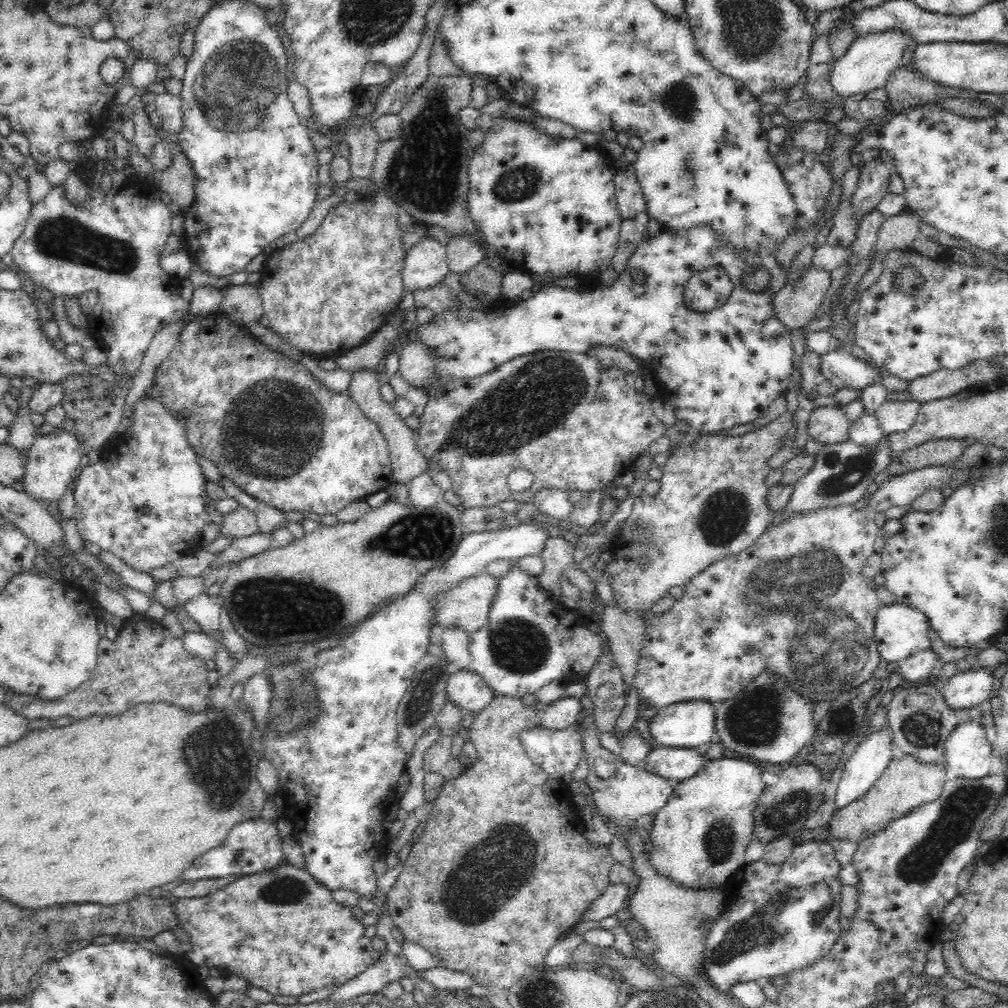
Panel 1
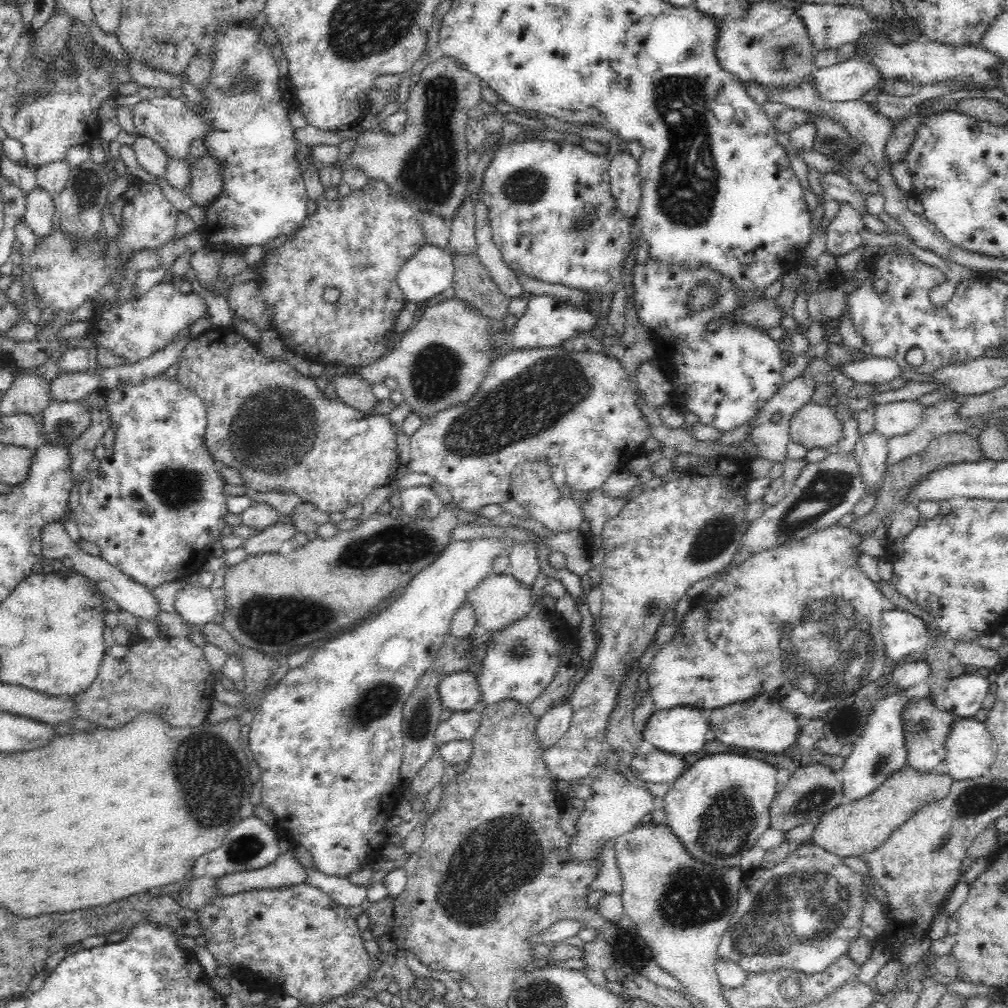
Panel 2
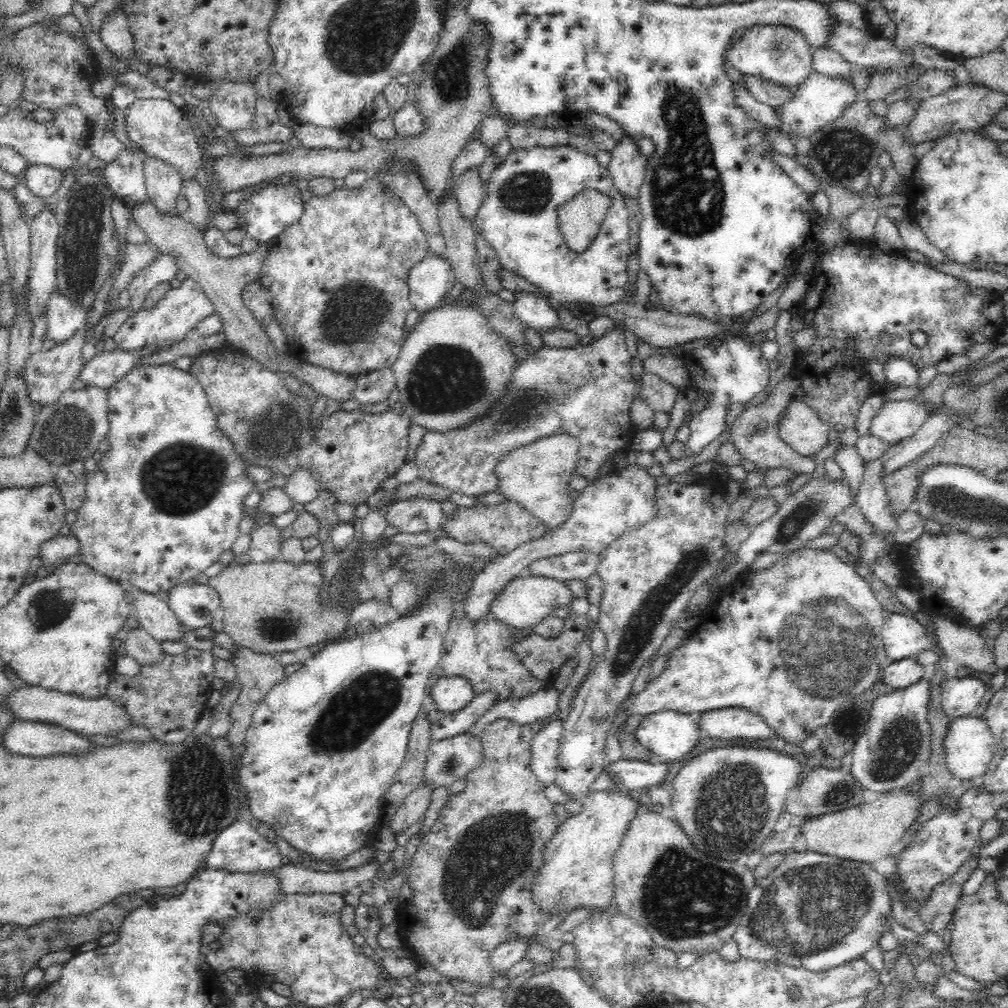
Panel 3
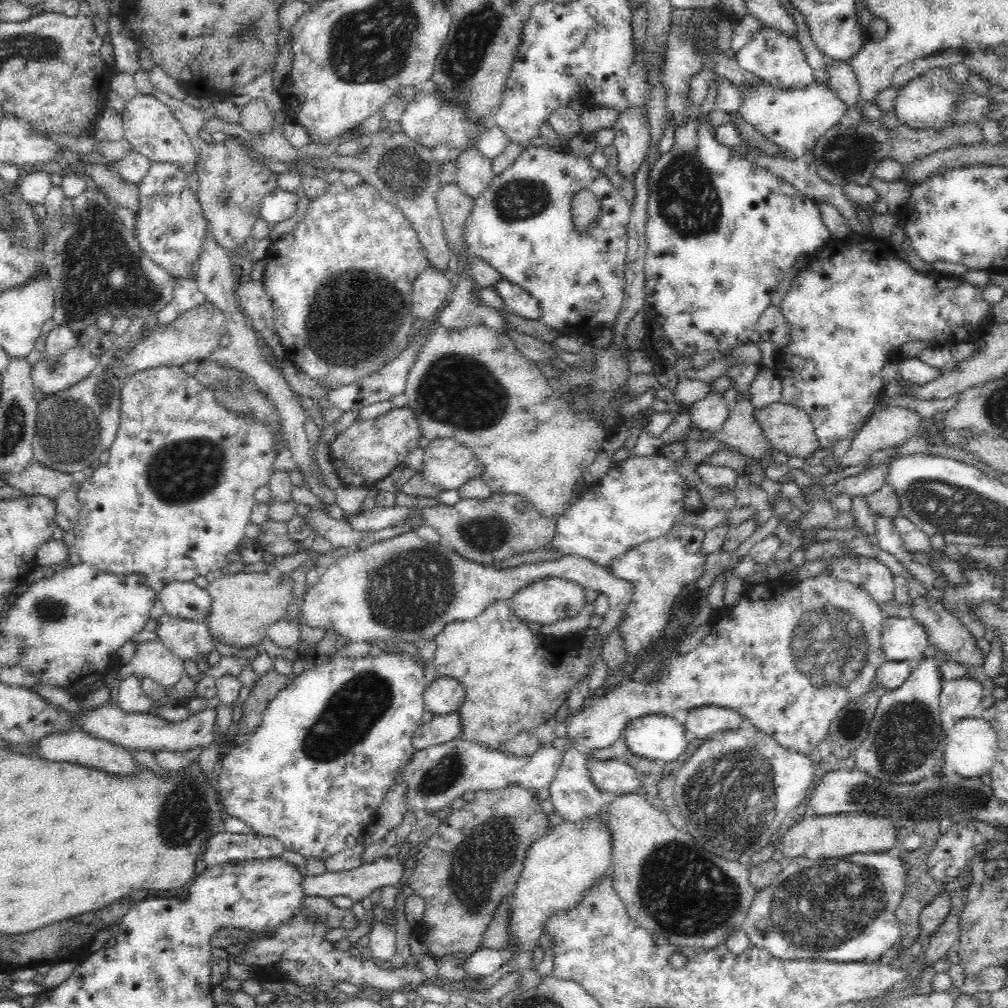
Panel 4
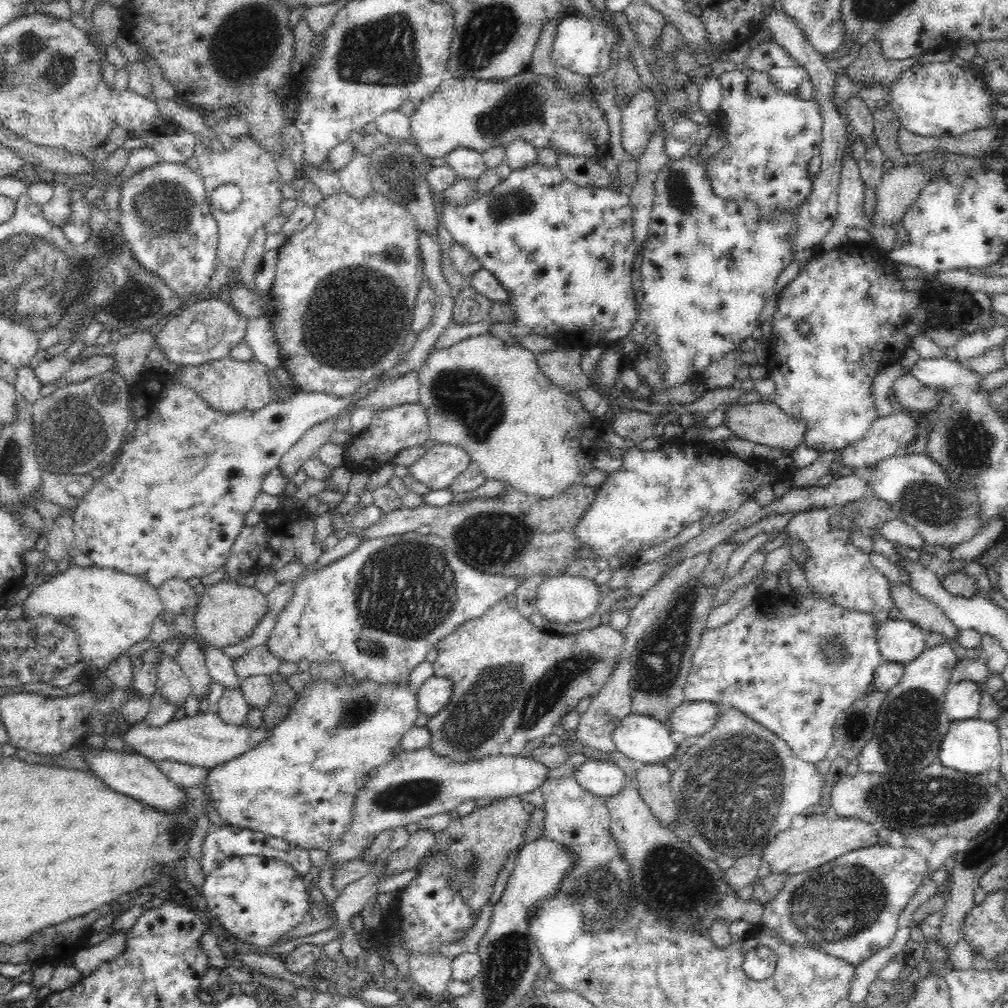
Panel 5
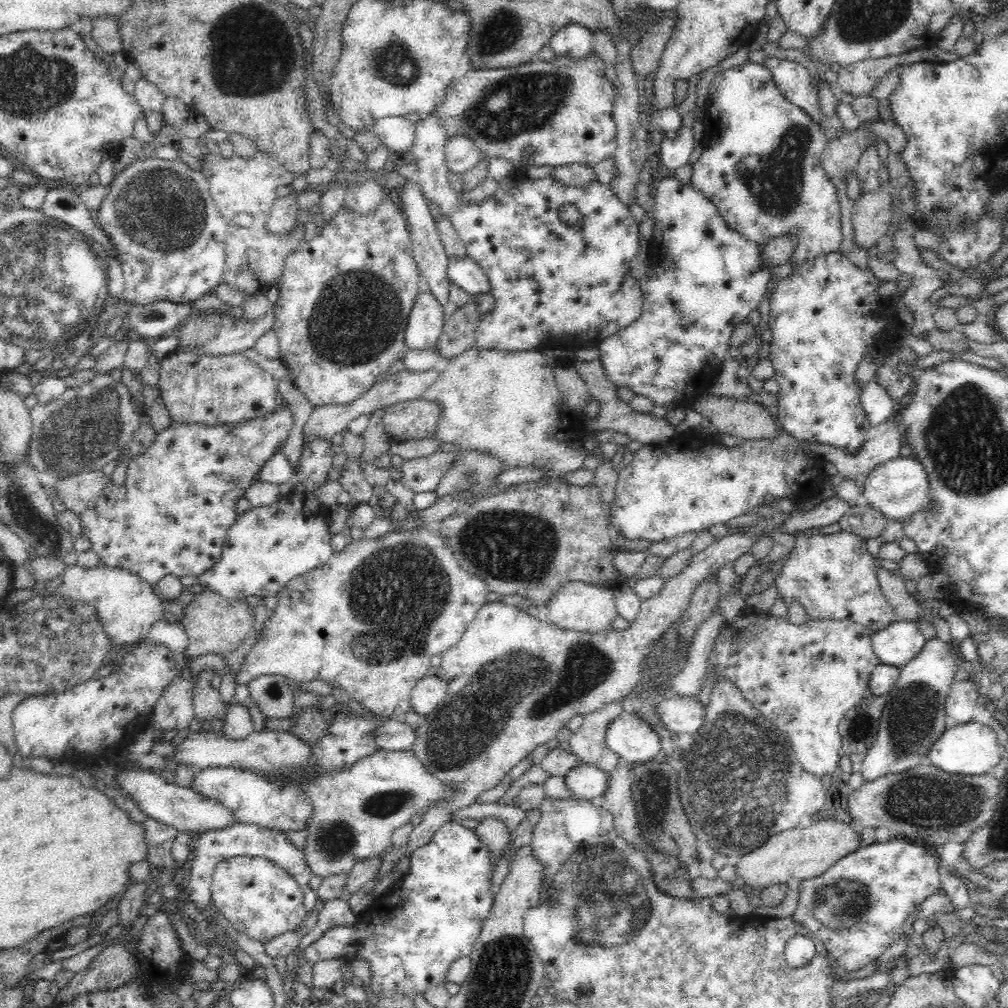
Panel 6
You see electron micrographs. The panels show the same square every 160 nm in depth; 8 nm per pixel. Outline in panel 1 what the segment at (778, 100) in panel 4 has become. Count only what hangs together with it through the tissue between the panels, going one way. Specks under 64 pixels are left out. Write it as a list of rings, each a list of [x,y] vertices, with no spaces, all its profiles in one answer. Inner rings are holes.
[[[884,32],[884,34],[866,34],[852,42],[846,54],[830,66],[830,84],[836,95],[846,99],[858,93],[884,89],[886,81],[895,68],[902,65],[902,53],[912,46],[912,38],[906,34]]]

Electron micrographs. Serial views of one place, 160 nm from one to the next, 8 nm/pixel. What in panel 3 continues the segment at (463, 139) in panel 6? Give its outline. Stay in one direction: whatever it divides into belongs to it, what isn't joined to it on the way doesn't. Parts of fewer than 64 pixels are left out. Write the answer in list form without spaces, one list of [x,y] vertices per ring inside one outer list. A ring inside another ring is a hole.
[[[479,167],[466,170],[458,177],[453,190],[459,204],[459,211],[466,218],[474,217],[485,196],[486,180],[480,174]]]

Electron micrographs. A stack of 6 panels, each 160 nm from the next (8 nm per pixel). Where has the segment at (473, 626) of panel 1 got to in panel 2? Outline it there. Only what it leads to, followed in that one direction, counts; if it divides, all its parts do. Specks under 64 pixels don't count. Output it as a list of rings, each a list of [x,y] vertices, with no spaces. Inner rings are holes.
[[[491,572],[467,594],[467,601],[476,613],[477,626],[482,626],[485,630],[501,630],[523,619],[536,604],[534,597],[531,587],[516,580],[514,575]]]

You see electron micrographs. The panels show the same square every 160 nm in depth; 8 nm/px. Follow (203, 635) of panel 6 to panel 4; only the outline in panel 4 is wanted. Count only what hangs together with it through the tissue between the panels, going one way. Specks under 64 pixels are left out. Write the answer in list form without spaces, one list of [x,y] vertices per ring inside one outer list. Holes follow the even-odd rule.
[[[231,573],[219,574],[219,578],[209,582],[206,591],[210,595],[210,612],[204,622],[210,631],[210,635],[216,638],[223,645],[236,648],[246,648],[246,646],[260,647],[260,640],[266,637],[266,628],[274,622],[283,620],[286,608],[292,600],[292,579],[282,581],[277,576],[278,573]]]

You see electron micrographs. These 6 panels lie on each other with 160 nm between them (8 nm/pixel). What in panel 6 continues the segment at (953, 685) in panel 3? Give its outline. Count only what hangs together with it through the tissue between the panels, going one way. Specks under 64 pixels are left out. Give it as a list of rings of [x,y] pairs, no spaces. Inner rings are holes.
[[[954,680],[945,700],[946,728],[964,722],[969,723],[974,706],[976,706],[976,683],[972,680]]]

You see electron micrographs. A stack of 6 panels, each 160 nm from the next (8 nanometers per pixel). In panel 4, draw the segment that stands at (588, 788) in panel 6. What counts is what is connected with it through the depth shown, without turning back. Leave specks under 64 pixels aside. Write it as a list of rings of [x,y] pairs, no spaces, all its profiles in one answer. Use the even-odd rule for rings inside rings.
[[[623,759],[597,760],[588,765],[588,775],[600,792],[613,792],[616,796],[639,791],[640,779],[636,769]]]

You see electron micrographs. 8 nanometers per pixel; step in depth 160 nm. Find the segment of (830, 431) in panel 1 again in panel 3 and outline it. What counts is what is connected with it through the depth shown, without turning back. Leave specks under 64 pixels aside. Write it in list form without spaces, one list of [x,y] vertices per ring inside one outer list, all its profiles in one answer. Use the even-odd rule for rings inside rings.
[[[800,400],[793,401],[778,420],[778,437],[798,455],[812,457],[828,443],[830,428]]]

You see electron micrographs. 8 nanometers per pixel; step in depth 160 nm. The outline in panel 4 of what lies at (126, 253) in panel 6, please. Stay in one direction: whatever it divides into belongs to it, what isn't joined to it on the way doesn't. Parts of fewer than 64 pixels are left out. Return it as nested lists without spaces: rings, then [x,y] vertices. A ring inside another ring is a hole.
[[[151,163],[147,176],[138,185],[138,210],[134,217],[138,245],[174,280],[194,278],[208,228],[200,201],[189,194],[186,174],[172,163]]]

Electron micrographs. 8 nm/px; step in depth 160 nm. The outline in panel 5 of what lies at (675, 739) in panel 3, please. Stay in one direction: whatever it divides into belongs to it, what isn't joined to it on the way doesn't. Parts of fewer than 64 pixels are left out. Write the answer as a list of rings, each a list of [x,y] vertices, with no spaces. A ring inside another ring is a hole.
[[[630,713],[622,718],[612,730],[612,741],[620,753],[637,765],[664,760],[676,750],[669,727],[648,715]]]

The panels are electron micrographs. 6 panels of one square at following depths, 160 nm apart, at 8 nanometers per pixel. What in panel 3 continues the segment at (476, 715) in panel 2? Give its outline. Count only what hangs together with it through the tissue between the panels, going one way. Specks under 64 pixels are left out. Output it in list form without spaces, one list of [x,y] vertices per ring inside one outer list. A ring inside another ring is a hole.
[[[554,688],[542,689],[524,698],[510,697],[492,705],[484,716],[481,716],[469,730],[472,735],[480,733],[496,719],[508,719],[521,725],[531,725],[534,722],[548,722],[555,718],[558,712],[557,693]]]

